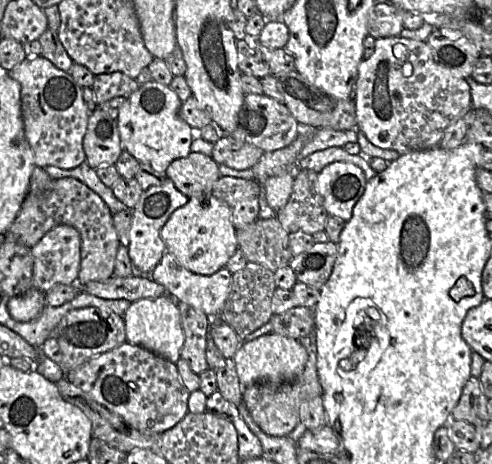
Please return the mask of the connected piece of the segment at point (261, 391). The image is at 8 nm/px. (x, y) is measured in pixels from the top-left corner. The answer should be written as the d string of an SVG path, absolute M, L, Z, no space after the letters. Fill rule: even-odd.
M308 352L308 360L302 375L295 381L283 383L256 382L243 388L243 403L257 425L268 435L289 436L300 422L300 407L303 401L323 396L317 372L317 353Z

